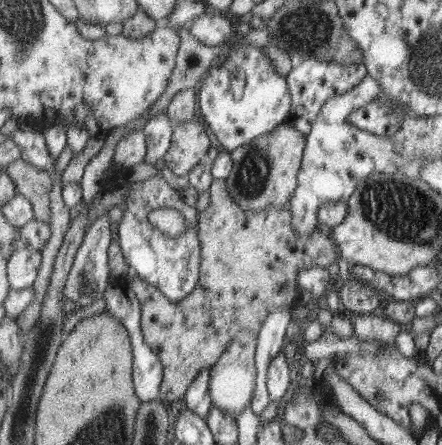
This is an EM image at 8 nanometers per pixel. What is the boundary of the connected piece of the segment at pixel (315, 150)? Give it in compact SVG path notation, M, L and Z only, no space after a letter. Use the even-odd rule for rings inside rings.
M366 74L366 77L355 85L354 88L348 90L342 95L335 95L330 100L326 101L321 106L318 116L312 123L311 131L309 135L305 137L305 148L302 158L302 166L297 174L297 187L290 196L291 199L288 202L291 212L291 220L293 223L293 229L300 236L311 236L316 230L317 224L317 212L321 204L336 202L336 201L347 201L349 196L354 192L354 189L358 186L359 182L366 180L368 176L375 172L382 173L382 168L386 166L388 170L388 142L387 137L376 138L375 134L369 133L368 131L362 130L361 128L354 127L349 122L349 116L360 110L366 104L372 103L376 97L380 97L380 84L378 80L370 77Z

